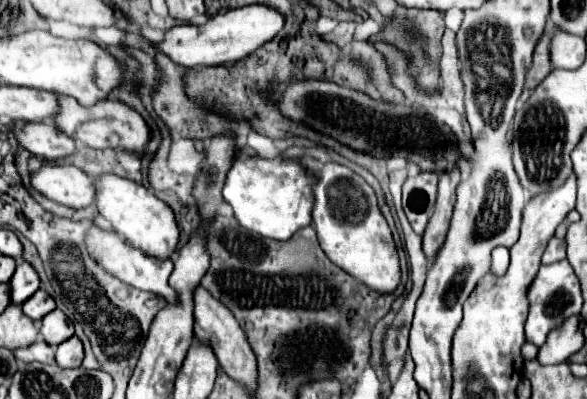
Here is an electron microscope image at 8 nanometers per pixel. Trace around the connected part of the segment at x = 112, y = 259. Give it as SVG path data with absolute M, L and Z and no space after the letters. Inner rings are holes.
M98 226L90 228L90 232L86 234L86 246L88 246L88 252L94 256L94 260L98 264L102 264L104 270L108 270L116 278L120 278L122 282L126 282L134 288L148 290L148 292L154 292L158 296L164 296L168 302L176 302L176 292L168 284L168 276L172 274L172 262L170 260L162 262L162 260L156 260L152 256L146 256L142 250L132 248L120 234L106 232Z

